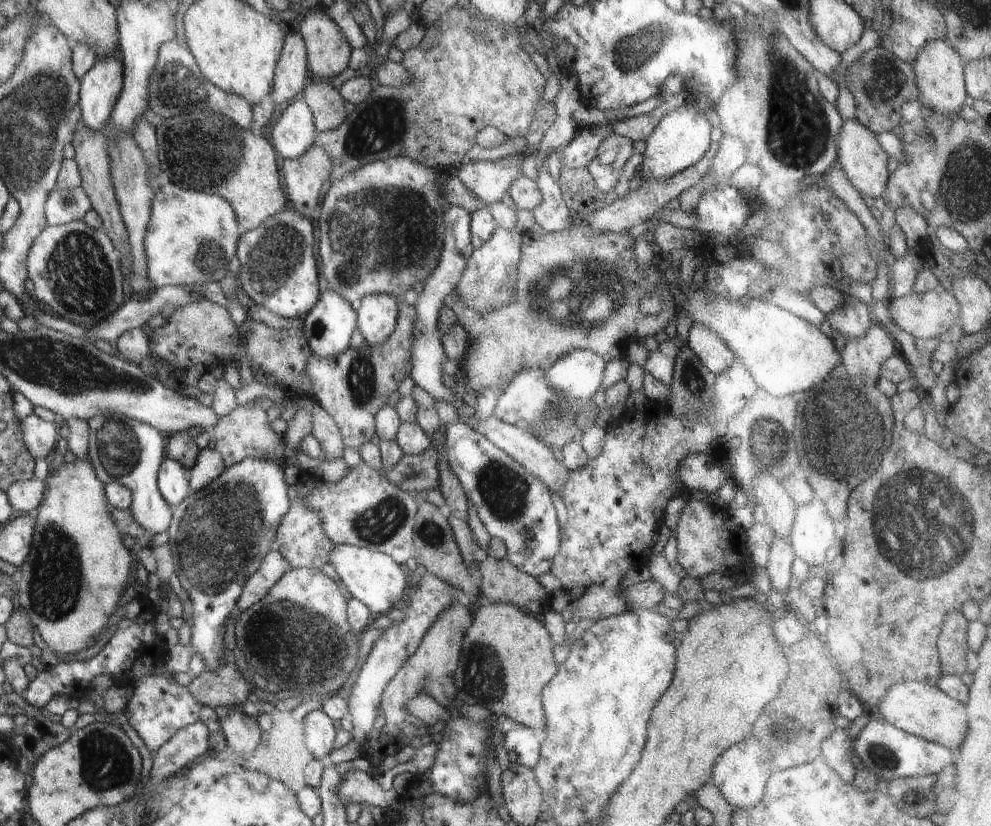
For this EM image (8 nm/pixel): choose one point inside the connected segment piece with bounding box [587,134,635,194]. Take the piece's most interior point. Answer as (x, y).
(612, 155)

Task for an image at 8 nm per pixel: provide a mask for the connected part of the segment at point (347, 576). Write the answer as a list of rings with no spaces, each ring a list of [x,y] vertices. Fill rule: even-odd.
[[[338,545],[331,553],[330,561],[348,592],[354,599],[366,604],[374,617],[392,611],[396,603],[402,600],[402,594],[409,584],[402,568],[382,552],[351,545]]]

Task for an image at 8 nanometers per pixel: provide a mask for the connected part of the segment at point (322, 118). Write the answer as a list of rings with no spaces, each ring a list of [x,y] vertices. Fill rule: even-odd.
[[[310,77],[303,100],[313,115],[316,131],[326,132],[338,128],[346,119],[344,98],[328,79]]]

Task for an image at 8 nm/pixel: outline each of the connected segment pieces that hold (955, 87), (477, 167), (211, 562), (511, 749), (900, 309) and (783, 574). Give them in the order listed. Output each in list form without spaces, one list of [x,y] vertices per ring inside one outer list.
[[[928,42],[923,50],[919,51],[915,62],[912,64],[916,86],[923,99],[930,102],[932,110],[944,116],[955,117],[966,102],[966,86],[964,79],[964,62],[958,52],[950,48],[946,42]]]
[[[512,158],[495,161],[465,161],[458,178],[482,202],[490,207],[502,200],[512,181],[520,174],[520,162]]]
[[[246,458],[226,468],[206,488],[198,491],[190,490],[187,498],[172,511],[168,529],[170,540],[167,544],[175,574],[192,601],[190,648],[204,660],[204,664],[208,666],[207,669],[219,665],[218,660],[224,650],[222,632],[225,630],[230,612],[238,603],[247,578],[259,568],[264,556],[273,550],[275,531],[289,510],[288,485],[283,475],[284,466],[277,462]]]
[[[517,725],[514,730],[505,733],[504,748],[508,753],[511,764],[520,764],[534,771],[539,760],[541,748],[540,742],[536,740],[536,732]]]
[[[941,287],[935,292],[926,292],[925,294],[908,294],[902,298],[896,298],[886,302],[888,314],[896,326],[900,326],[904,332],[912,335],[914,338],[934,338],[940,336],[942,332],[947,332],[951,326],[959,323],[959,305],[952,292],[948,292]]]
[[[782,540],[772,542],[770,560],[766,564],[766,572],[772,583],[772,592],[778,592],[783,597],[788,593],[791,582],[790,564],[793,564],[794,559],[795,555],[788,548],[788,544],[784,544]]]

